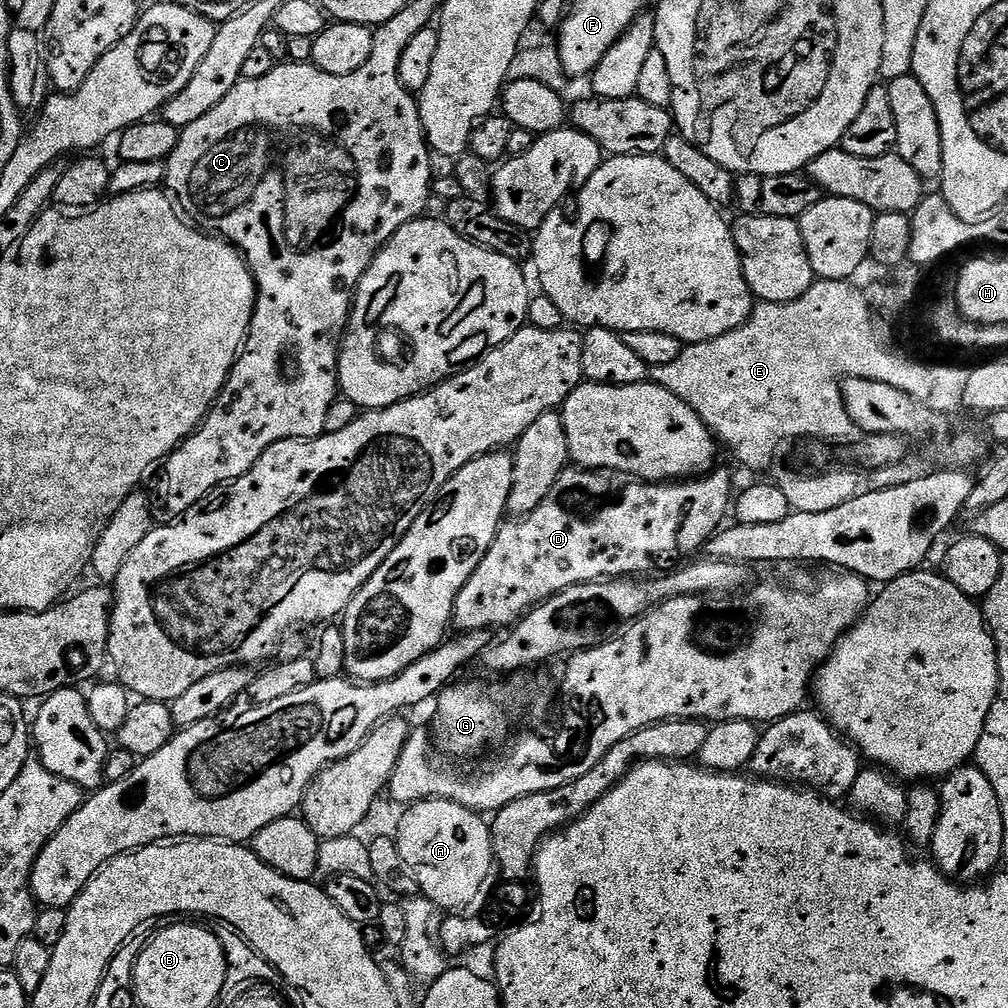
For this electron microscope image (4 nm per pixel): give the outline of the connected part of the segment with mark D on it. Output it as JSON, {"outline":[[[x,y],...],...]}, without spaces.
{"outline":[[[579,466],[565,468],[562,475],[558,478],[558,482],[554,482],[554,490],[550,490],[550,494],[546,494],[546,498],[542,502],[542,506],[538,506],[538,510],[534,510],[529,516],[512,518],[500,525],[500,533],[494,538],[490,550],[486,550],[486,558],[482,558],[482,562],[478,562],[478,570],[474,570],[474,574],[470,574],[466,586],[462,586],[462,590],[458,594],[454,613],[455,627],[458,626],[457,629],[460,632],[483,632],[485,630],[497,630],[496,628],[504,630],[515,624],[531,608],[536,607],[538,604],[543,604],[545,600],[558,595],[559,592],[566,590],[570,586],[589,584],[595,580],[606,580],[609,578],[628,578],[633,574],[640,574],[636,572],[642,571],[647,566],[648,560],[662,555],[667,548],[680,547],[684,552],[692,552],[695,548],[703,549],[706,542],[711,540],[720,531],[722,525],[725,523],[724,515],[727,512],[729,515],[730,509],[734,504],[732,476],[726,469],[719,468],[717,467],[715,470],[699,478],[689,478],[675,482],[638,480],[635,476],[627,476],[625,472],[615,472],[609,468],[597,468],[595,470]]]}

